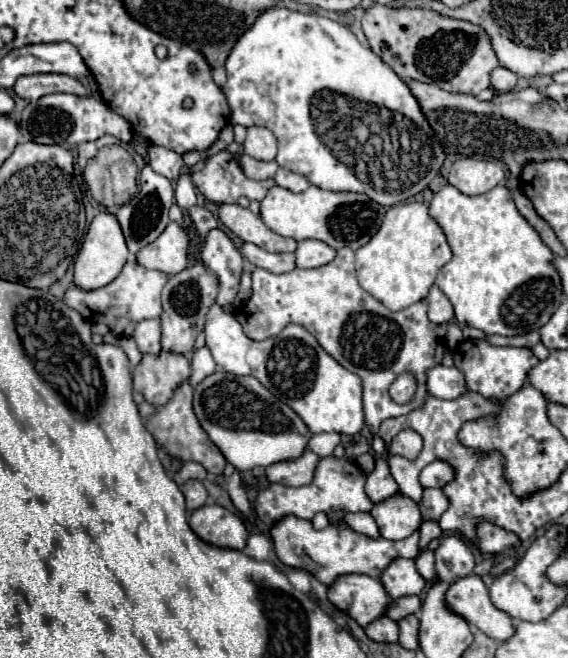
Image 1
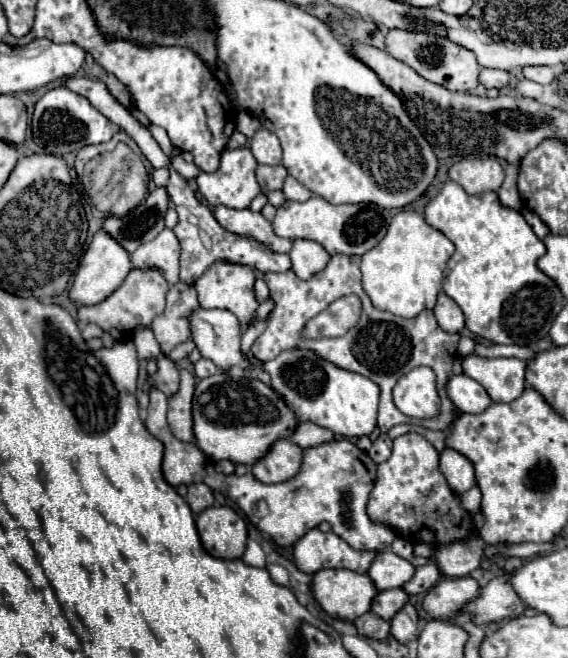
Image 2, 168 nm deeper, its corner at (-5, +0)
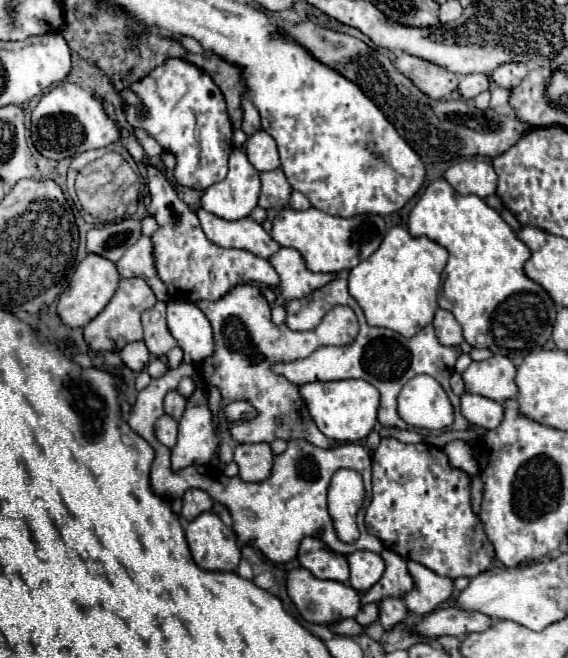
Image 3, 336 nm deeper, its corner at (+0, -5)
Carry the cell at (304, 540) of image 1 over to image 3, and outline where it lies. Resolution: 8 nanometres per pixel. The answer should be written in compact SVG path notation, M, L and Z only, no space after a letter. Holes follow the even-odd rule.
M304 538L298 550L298 562L302 568L310 570L316 578L348 582L348 560L342 554L334 554L322 540Z

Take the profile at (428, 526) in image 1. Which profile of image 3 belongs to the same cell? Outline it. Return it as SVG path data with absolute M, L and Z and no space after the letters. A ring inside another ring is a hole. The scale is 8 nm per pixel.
M358 550L350 554L348 564L352 568L350 584L360 592L368 592L382 578L386 570L386 564L380 558L380 554L374 554L368 550Z

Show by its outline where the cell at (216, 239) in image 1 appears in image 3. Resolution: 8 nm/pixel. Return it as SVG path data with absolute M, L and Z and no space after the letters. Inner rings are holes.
M238 284L228 290L220 300L194 302L210 320L214 328L216 354L200 364L198 374L208 386L218 386L222 400L248 400L258 410L258 416L250 422L238 422L230 428L230 436L236 442L268 442L276 438L304 438L314 446L330 448L336 442L326 438L312 422L302 398L298 396L298 386L270 370L272 362L290 362L310 356L320 346L342 346L350 344L358 334L358 320L350 306L334 306L314 330L292 332L286 324L274 326L270 320L270 304L252 284Z

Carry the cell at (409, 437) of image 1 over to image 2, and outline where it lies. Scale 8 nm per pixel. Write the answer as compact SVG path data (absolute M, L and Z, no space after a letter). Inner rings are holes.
M417 433L393 439L391 457L377 469L377 481L369 495L367 513L371 521L391 527L399 537L433 547L463 541L475 531L471 515L461 507L459 495L451 491L439 471L439 453Z

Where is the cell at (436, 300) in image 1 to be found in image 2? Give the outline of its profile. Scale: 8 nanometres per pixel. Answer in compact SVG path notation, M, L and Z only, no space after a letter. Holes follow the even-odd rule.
M439 293L439 299L437 299L437 305L433 309L437 321L439 321L439 327L447 333L459 333L463 327L465 327L465 317L463 317L463 311L459 309L459 305L447 297L445 293Z

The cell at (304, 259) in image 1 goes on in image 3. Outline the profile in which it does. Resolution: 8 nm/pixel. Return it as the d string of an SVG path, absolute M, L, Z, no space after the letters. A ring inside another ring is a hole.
M280 248L270 258L270 264L276 268L282 286L282 292L272 306L283 305L286 298L304 298L332 278L330 274L314 274L306 270L306 260L294 248Z

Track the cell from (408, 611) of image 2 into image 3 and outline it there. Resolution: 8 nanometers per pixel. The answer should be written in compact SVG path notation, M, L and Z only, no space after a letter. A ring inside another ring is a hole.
M384 598L380 600L380 624L384 626L384 630L392 630L398 622L402 622L406 618L408 610L406 604L402 602L402 598Z

